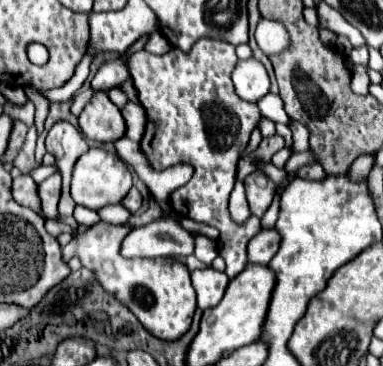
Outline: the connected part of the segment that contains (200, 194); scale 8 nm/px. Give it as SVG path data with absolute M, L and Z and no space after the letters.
M199 39L189 51L179 51L173 49L165 55L153 55L149 51L137 51L129 57L129 71L133 79L133 87L137 89L137 99L143 105L147 113L147 131L141 139L141 151L145 153L149 165L155 171L163 171L171 165L177 163L189 163L193 165L195 173L191 181L179 189L175 189L169 195L169 205L177 215L189 217L197 223L205 223L211 227L217 227L221 233L219 239L219 255L225 259L227 267L225 273L229 279L239 275L245 265L247 265L247 243L261 229L261 222L258 217L251 217L241 225L231 223L229 209L227 209L227 199L236 182L237 159L241 151L247 147L251 131L259 123L259 109L255 103L247 103L237 97L233 81L231 81L231 71L235 69L237 55L235 47L231 43L223 43L221 39Z

